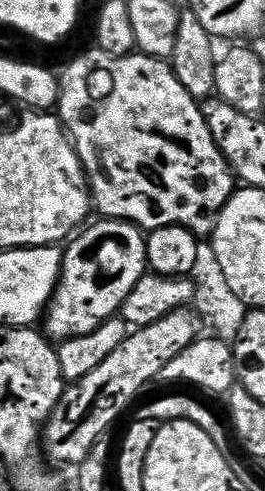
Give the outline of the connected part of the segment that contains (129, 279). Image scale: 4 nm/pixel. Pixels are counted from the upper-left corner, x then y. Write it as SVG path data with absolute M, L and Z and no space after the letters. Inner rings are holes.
M98 219L92 225L83 228L67 244L63 252L61 279L43 316L43 332L56 343L93 334L109 322L106 321L109 317L117 318L124 299L132 295L132 287L136 287L148 272L147 234L143 230L131 221Z

